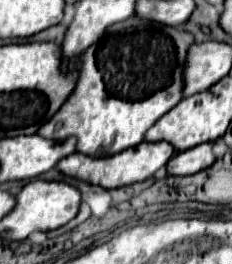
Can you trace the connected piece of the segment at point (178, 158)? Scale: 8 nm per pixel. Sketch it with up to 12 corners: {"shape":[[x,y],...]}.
{"shape":[[214,142],[178,152],[168,174],[188,176],[212,166]]}

